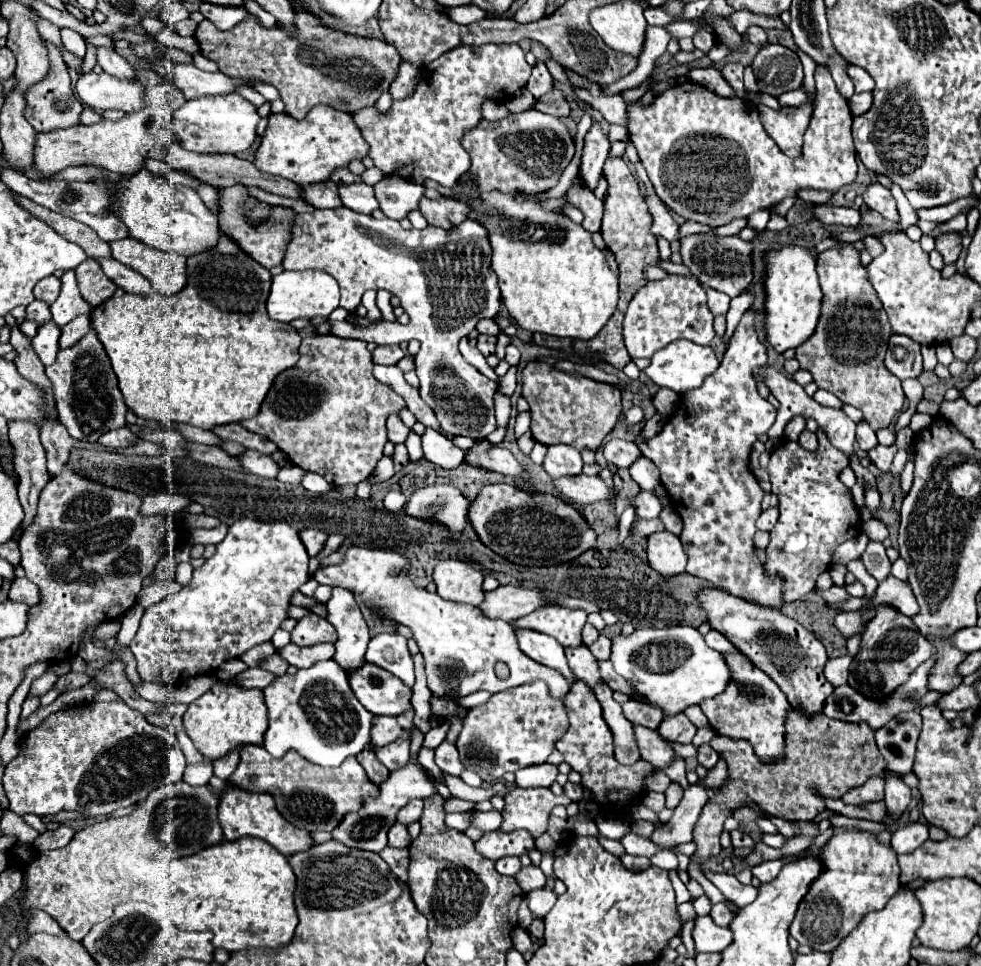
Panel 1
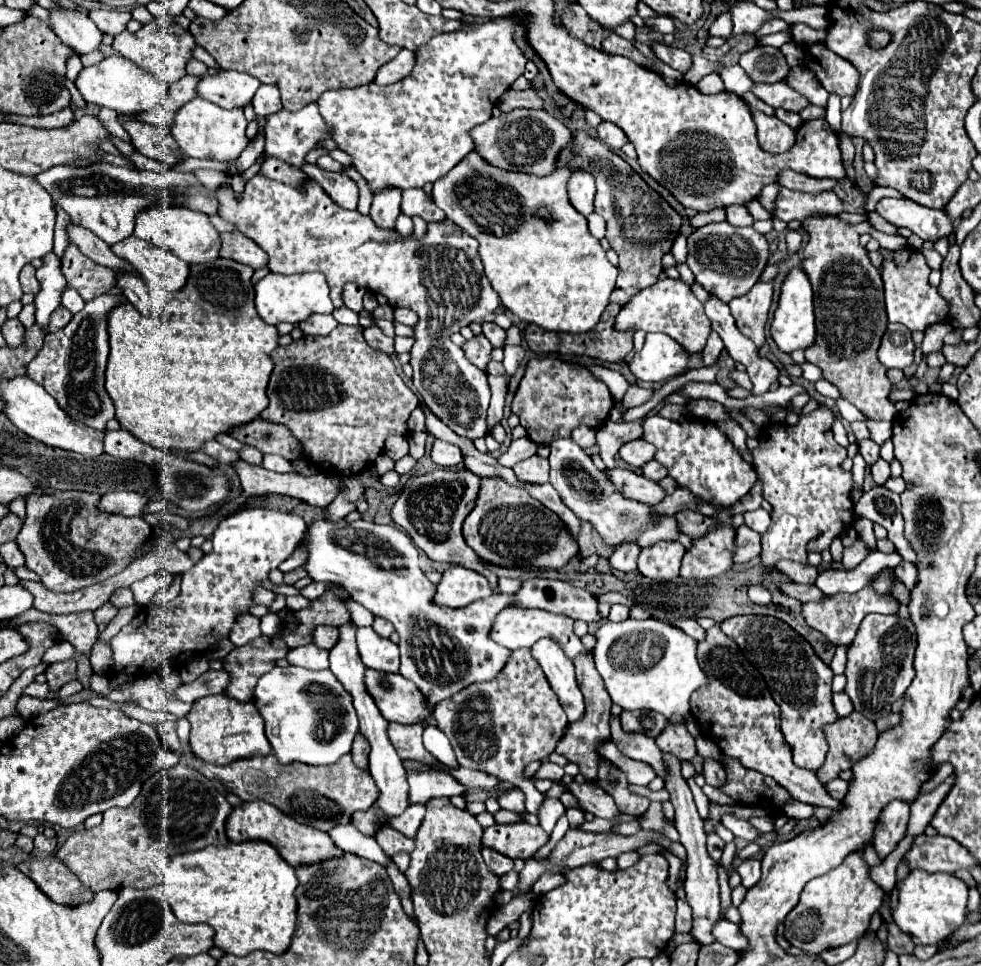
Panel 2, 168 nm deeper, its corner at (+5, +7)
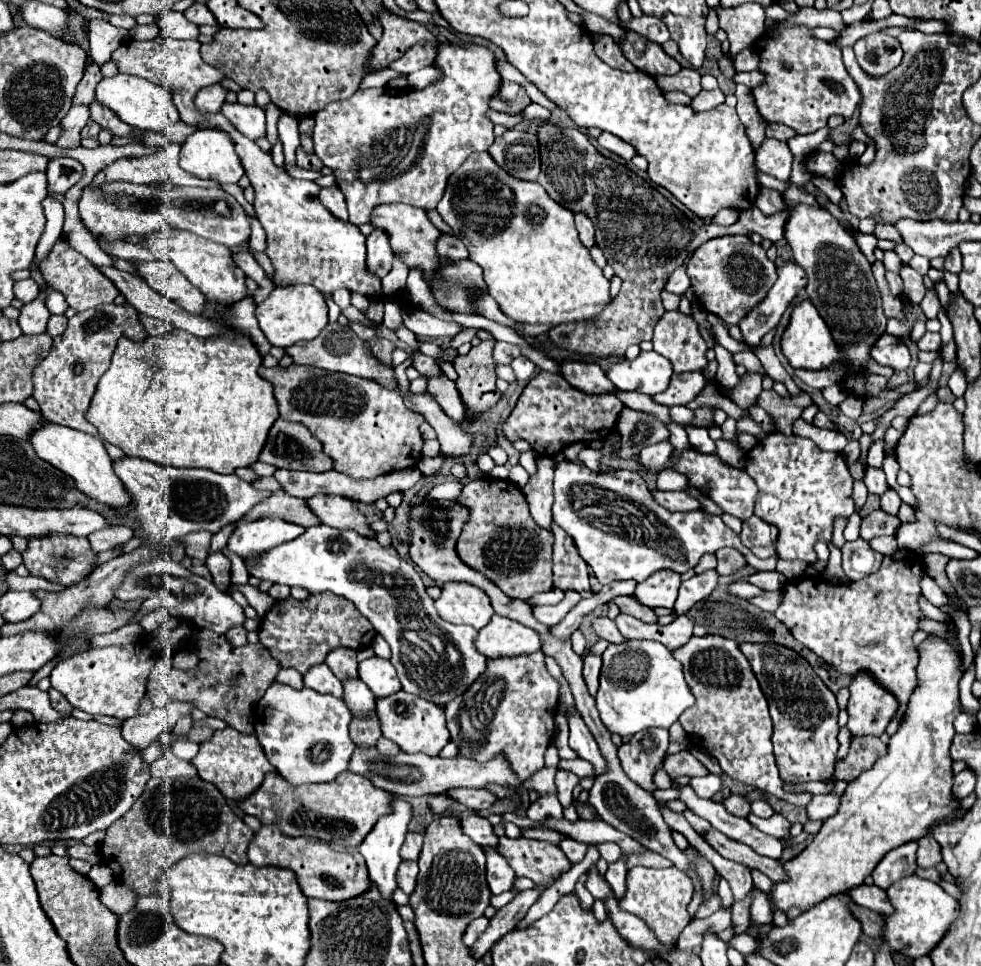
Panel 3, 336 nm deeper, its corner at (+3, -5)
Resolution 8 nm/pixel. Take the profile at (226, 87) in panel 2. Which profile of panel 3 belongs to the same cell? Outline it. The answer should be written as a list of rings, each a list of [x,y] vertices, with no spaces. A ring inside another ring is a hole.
[[[223,104],[221,110],[231,124],[251,140],[265,138],[265,112],[259,106],[243,106],[243,104]]]

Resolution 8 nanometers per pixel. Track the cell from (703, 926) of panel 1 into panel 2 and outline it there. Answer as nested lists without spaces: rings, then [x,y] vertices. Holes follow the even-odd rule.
[[[717,920],[715,924],[713,924],[713,932],[711,932],[713,936],[715,936],[715,940],[717,942],[721,942],[723,946],[729,946],[729,948],[733,948],[733,950],[745,950],[747,948],[747,942],[745,942],[745,938],[741,936],[741,932],[739,932],[739,926],[737,924],[733,924],[733,922],[729,922],[729,920]]]

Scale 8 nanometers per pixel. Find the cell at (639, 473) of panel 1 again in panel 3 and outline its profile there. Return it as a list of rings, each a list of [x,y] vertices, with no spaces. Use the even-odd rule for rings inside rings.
[[[661,470],[657,478],[657,488],[659,490],[687,490],[687,476],[677,472],[677,470]]]

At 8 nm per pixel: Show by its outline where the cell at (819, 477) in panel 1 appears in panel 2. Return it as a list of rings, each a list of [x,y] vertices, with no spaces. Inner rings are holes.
[[[823,406],[823,408],[817,408],[815,412],[811,412],[811,414],[807,414],[807,416],[801,416],[801,420],[795,424],[795,426],[789,426],[789,424],[777,424],[777,422],[769,422],[769,424],[765,424],[763,428],[761,428],[761,432],[759,432],[759,446],[751,452],[753,454],[753,466],[755,466],[755,470],[757,470],[757,474],[759,474],[759,478],[763,480],[763,498],[773,506],[773,512],[771,512],[771,526],[769,526],[769,530],[761,536],[761,544],[763,544],[763,552],[761,552],[761,574],[763,576],[769,576],[773,570],[775,570],[775,564],[779,562],[779,560],[791,560],[791,562],[799,562],[799,564],[807,564],[807,542],[809,540],[813,540],[813,538],[823,538],[823,540],[835,540],[841,532],[845,532],[847,528],[851,528],[851,524],[853,524],[853,520],[855,520],[855,514],[853,514],[853,500],[851,500],[851,496],[849,496],[849,492],[851,492],[851,474],[849,472],[843,472],[841,470],[841,462],[847,458],[847,450],[845,448],[841,448],[835,440],[833,440],[833,432],[831,432],[831,424],[833,424],[833,412],[827,408],[827,406]]]

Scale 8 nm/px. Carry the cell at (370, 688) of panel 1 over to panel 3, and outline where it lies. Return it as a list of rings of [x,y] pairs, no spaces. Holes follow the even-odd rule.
[[[401,690],[393,696],[379,698],[377,714],[379,714],[383,736],[393,740],[407,754],[423,752],[429,756],[437,756],[443,750],[443,746],[449,742],[449,730],[447,730],[447,720],[445,720],[443,708],[429,700],[423,700],[419,696],[413,696],[413,694],[407,694]]]

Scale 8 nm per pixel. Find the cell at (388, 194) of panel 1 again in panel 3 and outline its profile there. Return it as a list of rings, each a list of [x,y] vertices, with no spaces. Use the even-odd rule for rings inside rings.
[[[373,230],[367,236],[367,258],[365,258],[367,272],[371,272],[375,278],[383,278],[385,274],[389,274],[391,262],[393,254],[391,246],[387,246],[387,238],[383,238],[379,230]]]

